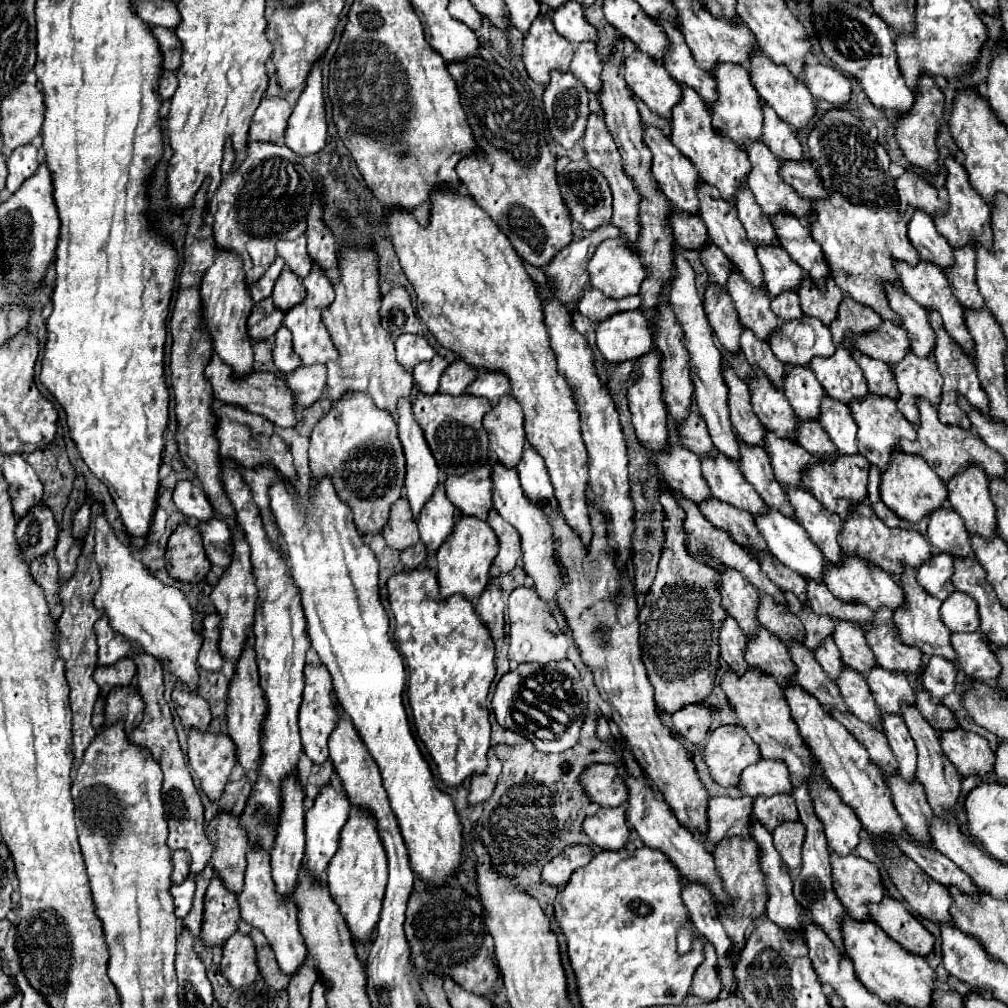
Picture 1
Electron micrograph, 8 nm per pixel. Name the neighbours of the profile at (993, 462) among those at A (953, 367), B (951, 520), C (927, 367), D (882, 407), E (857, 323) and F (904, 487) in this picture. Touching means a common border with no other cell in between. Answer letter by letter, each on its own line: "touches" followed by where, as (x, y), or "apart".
A: touches (949, 423)
B: apart
C: touches (917, 408)
D: touches (907, 438)
E: apart
F: touches (925, 461)

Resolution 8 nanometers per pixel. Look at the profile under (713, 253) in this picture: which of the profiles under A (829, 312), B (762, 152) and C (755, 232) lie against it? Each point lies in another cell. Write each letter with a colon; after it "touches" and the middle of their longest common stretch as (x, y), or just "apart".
A: apart
B: apart
C: apart

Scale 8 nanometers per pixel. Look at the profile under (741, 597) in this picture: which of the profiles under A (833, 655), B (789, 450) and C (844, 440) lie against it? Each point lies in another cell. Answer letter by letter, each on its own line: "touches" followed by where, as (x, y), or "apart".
A: apart
B: apart
C: apart

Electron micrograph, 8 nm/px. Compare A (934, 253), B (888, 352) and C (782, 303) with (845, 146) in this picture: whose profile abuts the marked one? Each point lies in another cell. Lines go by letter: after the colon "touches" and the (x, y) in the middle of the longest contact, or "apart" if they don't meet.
A: touches (912, 244)
B: touches (892, 321)
C: apart

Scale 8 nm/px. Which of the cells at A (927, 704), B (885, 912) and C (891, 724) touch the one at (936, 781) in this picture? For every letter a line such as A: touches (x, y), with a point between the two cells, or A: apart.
A: touches (925, 718)
B: apart
C: touches (913, 741)

